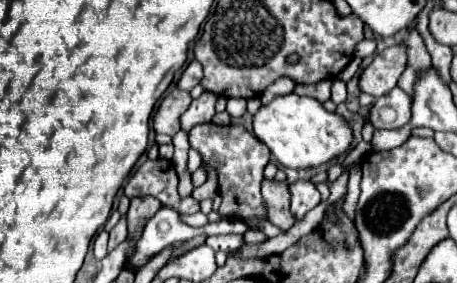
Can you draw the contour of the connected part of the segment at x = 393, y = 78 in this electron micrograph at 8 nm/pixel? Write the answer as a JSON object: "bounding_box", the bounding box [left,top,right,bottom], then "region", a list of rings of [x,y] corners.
{"bounding_box":[358,45,406,97],"region":[[[404,45],[388,47],[386,51],[378,53],[374,61],[362,71],[358,89],[362,93],[382,97],[384,93],[396,87],[404,67],[406,67],[406,47]]]}

